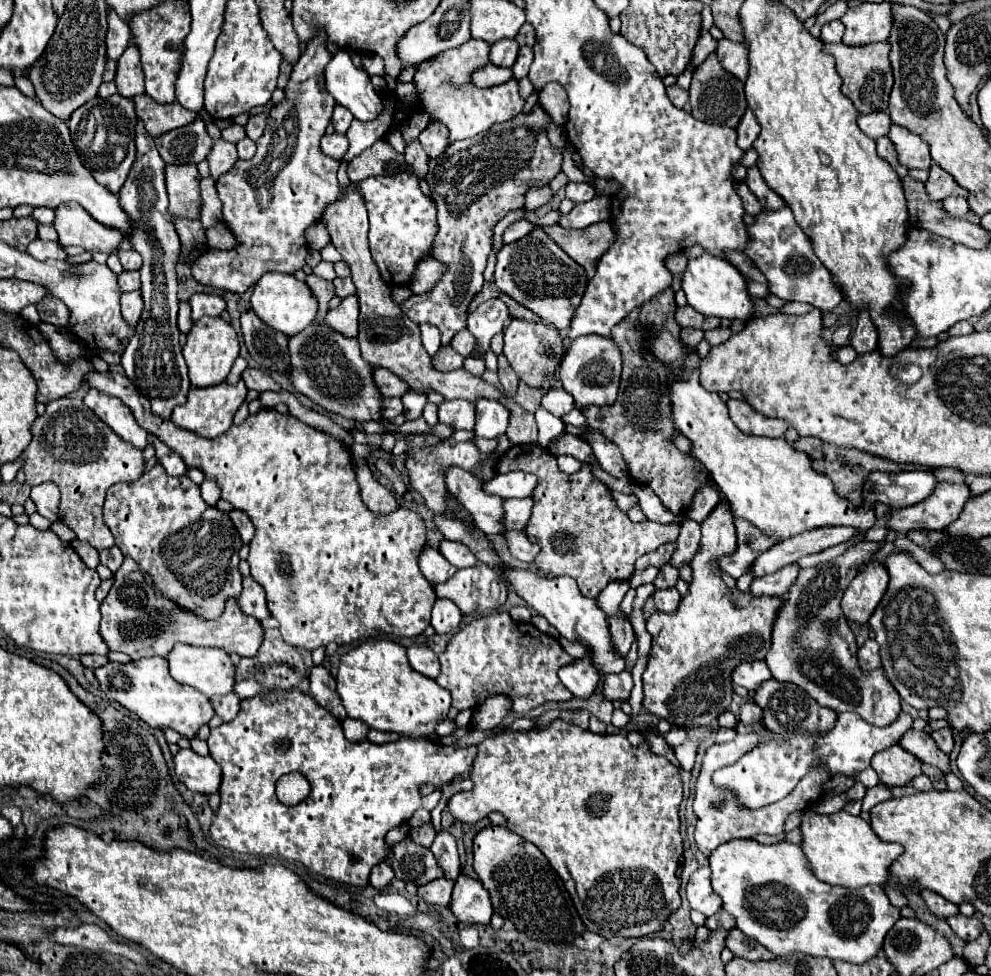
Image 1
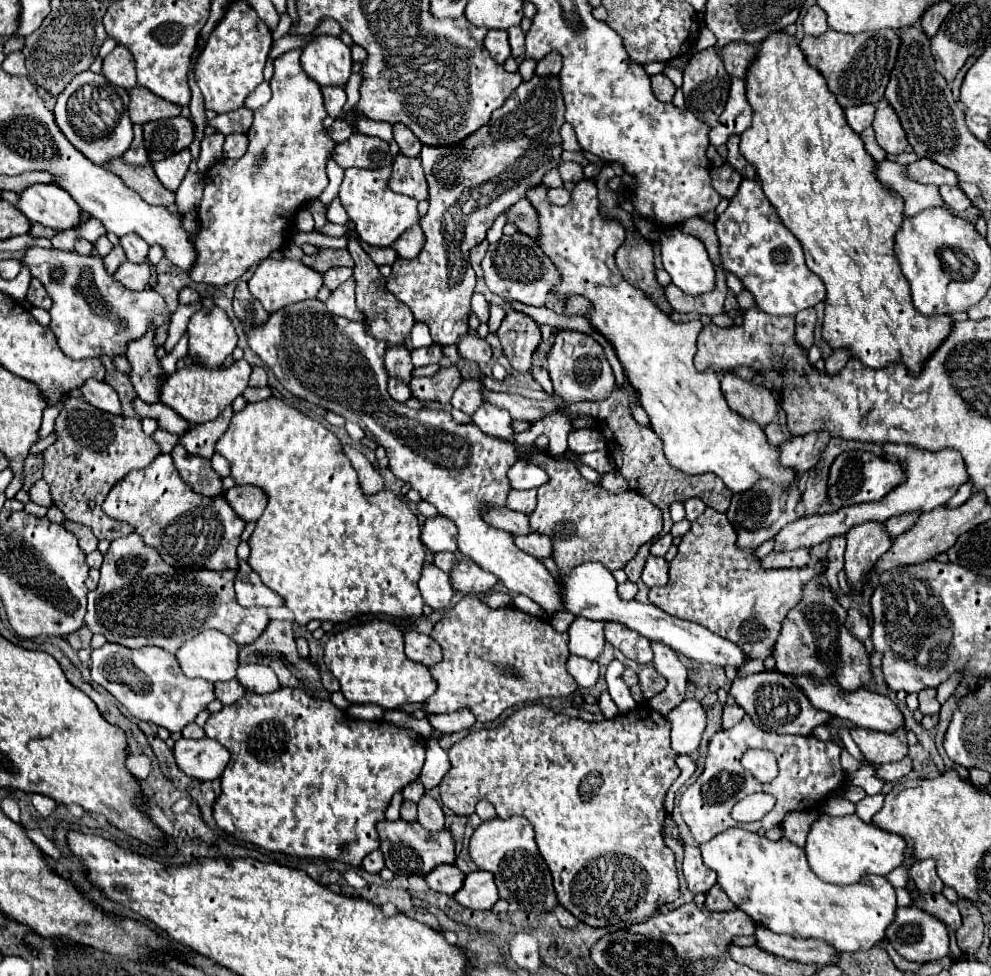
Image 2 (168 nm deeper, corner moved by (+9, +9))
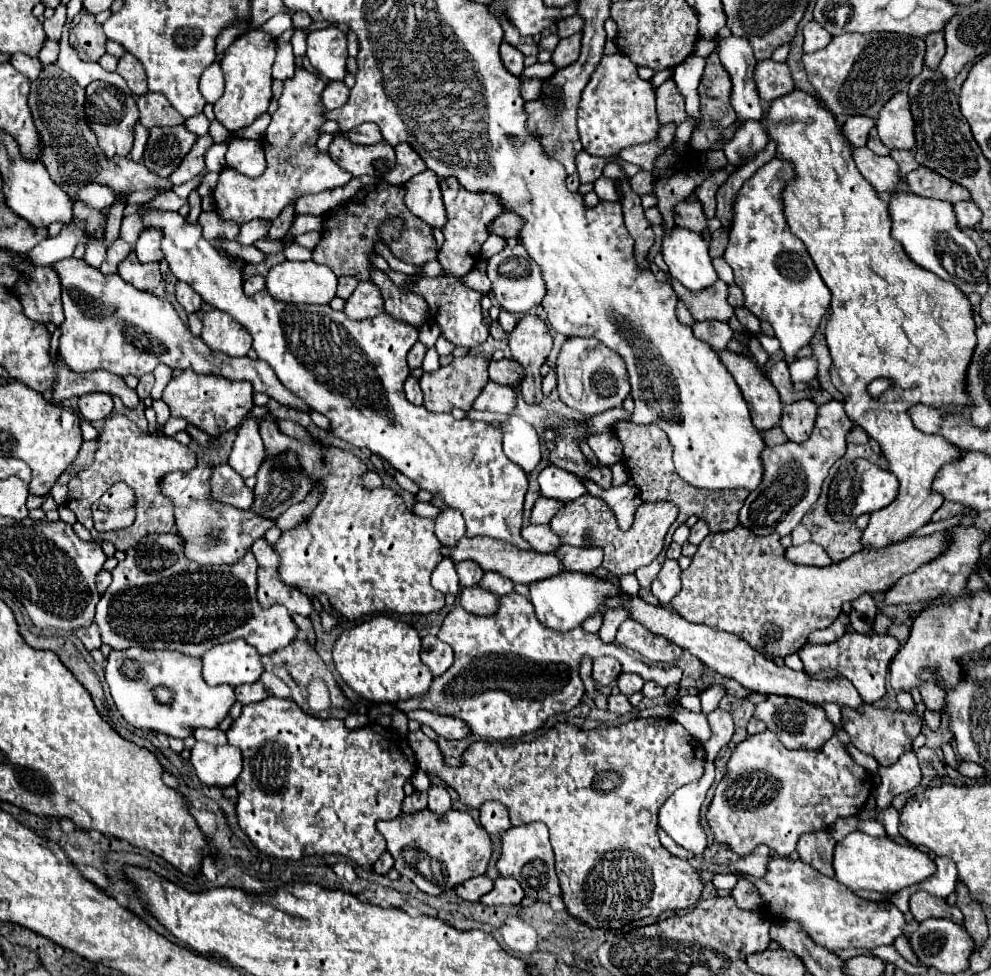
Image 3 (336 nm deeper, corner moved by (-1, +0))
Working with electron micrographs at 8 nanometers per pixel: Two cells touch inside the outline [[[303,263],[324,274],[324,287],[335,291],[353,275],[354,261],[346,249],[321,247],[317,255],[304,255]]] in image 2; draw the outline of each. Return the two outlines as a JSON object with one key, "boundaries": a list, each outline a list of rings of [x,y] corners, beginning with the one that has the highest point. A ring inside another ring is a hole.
{"boundaries":[[[[327,247],[319,248],[317,255],[304,255],[303,263],[322,274],[330,268],[354,267],[353,258],[346,252],[346,249],[328,249]]],[[[339,267],[330,268],[324,274],[324,287],[330,291],[335,291],[339,285],[350,279],[353,275],[352,268]]]]}

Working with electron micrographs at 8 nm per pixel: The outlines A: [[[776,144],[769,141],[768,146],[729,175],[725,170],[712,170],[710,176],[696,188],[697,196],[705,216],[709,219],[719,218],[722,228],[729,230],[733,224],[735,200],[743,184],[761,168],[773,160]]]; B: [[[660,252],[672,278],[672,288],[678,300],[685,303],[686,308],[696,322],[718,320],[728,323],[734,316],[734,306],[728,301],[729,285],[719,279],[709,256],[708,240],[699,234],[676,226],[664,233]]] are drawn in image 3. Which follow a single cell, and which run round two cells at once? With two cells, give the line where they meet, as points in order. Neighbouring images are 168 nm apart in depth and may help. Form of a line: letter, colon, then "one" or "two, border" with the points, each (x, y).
A: two, border (730, 175), (716, 190), (716, 215)
B: two, border (672, 279), (678, 280), (692, 291), (705, 289), (719, 280)

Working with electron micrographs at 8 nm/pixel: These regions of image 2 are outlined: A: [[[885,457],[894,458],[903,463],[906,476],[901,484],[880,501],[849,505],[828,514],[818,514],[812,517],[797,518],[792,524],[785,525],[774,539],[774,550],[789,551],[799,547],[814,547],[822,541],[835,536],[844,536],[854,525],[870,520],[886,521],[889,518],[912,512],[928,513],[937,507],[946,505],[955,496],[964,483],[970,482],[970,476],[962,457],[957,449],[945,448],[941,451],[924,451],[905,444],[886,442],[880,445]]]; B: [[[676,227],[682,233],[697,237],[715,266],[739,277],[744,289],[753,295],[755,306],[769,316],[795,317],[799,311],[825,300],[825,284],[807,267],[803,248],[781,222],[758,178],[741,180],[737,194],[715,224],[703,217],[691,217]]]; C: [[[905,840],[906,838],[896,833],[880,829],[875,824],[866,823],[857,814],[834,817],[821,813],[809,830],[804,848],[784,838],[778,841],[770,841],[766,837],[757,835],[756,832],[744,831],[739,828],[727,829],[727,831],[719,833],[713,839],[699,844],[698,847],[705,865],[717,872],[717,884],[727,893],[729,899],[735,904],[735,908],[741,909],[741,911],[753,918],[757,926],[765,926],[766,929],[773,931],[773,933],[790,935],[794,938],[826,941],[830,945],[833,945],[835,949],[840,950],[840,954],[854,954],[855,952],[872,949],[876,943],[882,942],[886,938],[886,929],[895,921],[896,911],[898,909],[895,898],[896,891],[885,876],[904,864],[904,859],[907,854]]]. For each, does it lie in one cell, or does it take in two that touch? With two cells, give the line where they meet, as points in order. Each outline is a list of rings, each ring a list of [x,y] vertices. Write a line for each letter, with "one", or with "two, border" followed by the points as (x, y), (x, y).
A: one
B: two, border (714, 224), (718, 241), (717, 253), (722, 266)
C: two, border (804, 847), (809, 867), (827, 881), (848, 884), (865, 875), (884, 876)

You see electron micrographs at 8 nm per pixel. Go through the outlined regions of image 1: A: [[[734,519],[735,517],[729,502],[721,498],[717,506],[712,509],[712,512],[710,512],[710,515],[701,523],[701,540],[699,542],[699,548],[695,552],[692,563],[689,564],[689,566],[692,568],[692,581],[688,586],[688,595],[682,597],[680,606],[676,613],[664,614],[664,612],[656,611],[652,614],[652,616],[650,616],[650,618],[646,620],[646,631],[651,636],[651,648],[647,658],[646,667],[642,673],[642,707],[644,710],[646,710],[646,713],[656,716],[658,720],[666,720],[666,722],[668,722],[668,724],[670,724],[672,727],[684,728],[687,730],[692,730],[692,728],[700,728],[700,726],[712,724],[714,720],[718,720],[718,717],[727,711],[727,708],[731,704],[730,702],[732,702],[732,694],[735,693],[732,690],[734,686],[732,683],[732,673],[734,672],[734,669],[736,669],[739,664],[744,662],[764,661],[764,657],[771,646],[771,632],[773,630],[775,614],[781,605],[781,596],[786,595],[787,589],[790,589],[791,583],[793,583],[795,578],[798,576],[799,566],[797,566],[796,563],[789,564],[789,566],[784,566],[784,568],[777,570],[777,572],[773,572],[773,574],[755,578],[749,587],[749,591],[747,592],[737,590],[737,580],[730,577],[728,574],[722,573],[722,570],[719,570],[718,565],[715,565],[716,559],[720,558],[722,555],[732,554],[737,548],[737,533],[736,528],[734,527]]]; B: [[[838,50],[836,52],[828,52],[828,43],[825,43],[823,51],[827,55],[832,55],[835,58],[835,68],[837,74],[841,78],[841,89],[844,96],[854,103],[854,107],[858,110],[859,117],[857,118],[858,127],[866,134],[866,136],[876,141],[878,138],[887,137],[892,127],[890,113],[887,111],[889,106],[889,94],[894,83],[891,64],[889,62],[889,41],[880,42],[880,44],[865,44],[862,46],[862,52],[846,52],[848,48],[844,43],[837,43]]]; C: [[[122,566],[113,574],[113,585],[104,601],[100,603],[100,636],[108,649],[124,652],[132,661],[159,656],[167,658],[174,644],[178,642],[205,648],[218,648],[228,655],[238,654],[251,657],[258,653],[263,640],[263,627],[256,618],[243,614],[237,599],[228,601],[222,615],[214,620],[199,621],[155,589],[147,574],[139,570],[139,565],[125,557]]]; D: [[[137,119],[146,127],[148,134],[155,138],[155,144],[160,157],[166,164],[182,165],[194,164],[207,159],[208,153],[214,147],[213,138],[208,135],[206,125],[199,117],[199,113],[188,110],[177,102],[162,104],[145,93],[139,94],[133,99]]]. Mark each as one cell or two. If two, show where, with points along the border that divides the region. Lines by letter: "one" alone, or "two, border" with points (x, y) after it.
A: two, border (749, 590), (749, 593), (755, 597), (771, 596), (780, 598)
B: two, border (886, 111), (872, 111), (859, 115)
C: one
D: two, border (198, 117), (186, 125), (166, 131), (155, 138)

